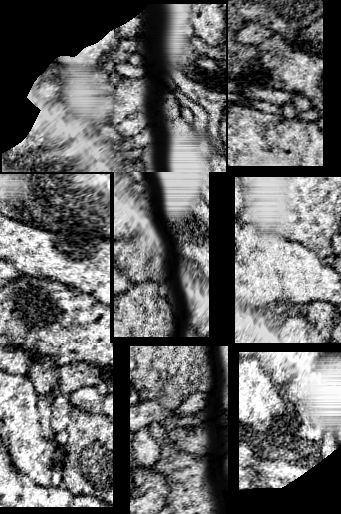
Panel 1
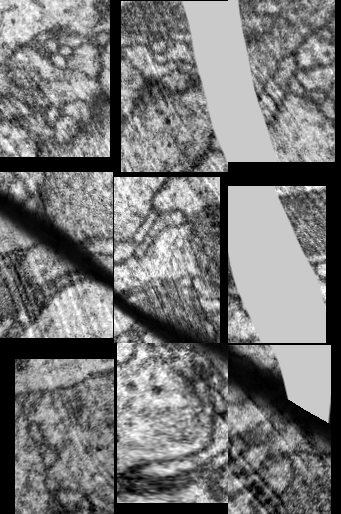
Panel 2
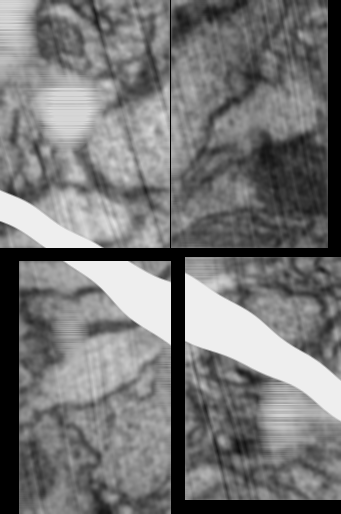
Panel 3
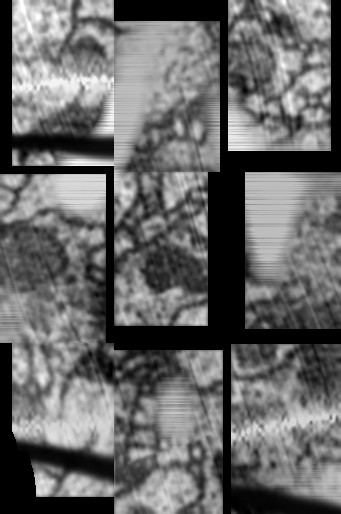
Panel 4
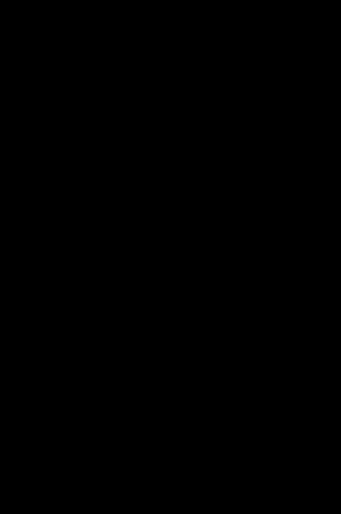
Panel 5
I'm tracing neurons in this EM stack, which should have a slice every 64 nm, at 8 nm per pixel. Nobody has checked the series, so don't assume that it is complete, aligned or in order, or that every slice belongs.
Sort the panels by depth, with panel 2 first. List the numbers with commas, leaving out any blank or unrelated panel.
2, 3, 1, 4

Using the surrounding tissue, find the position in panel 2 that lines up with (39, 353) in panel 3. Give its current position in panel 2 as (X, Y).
(6, 319)

